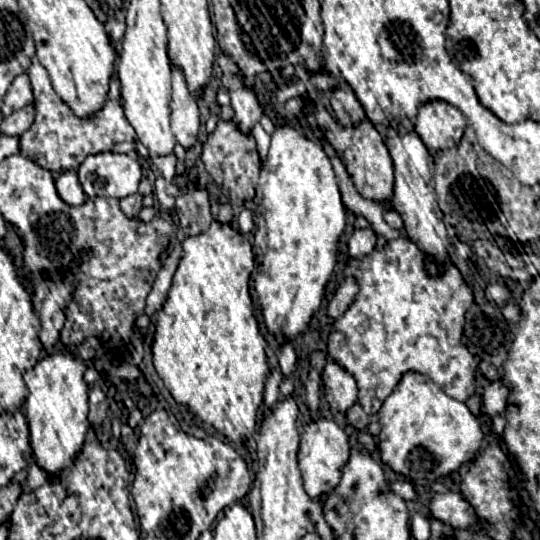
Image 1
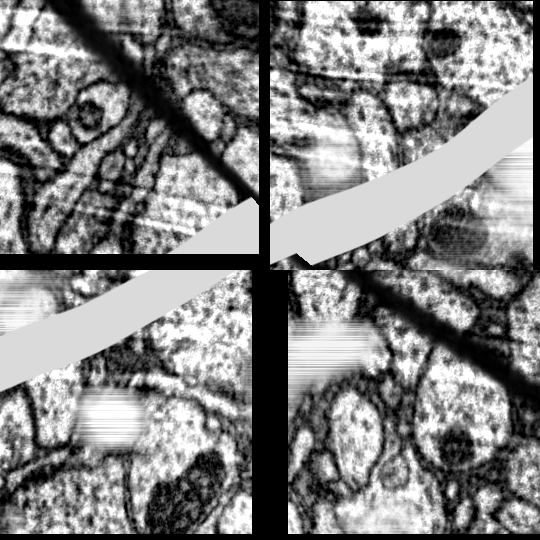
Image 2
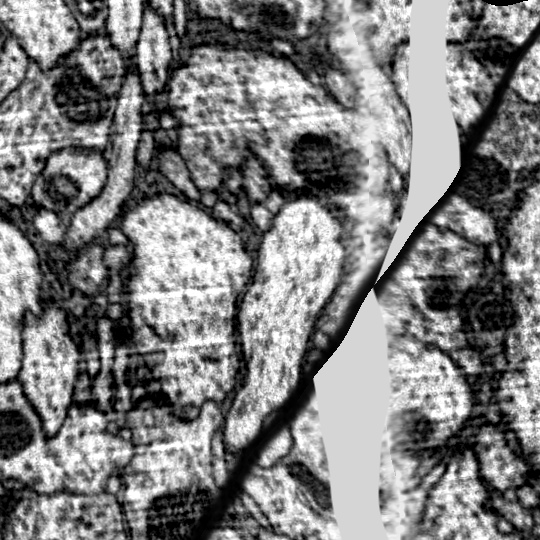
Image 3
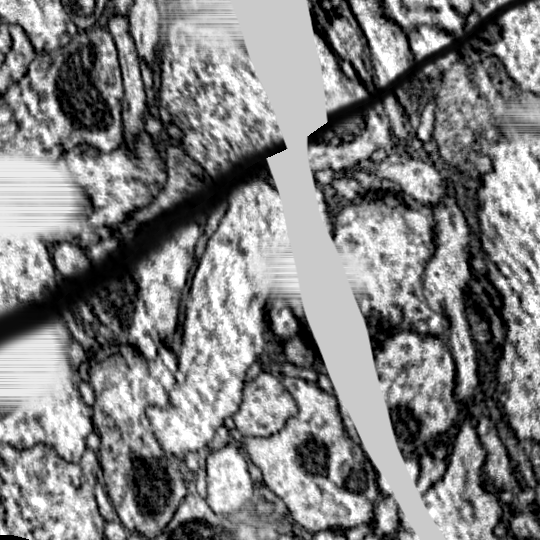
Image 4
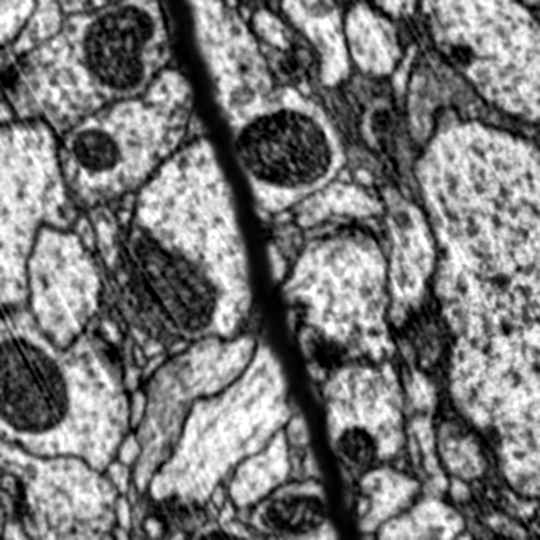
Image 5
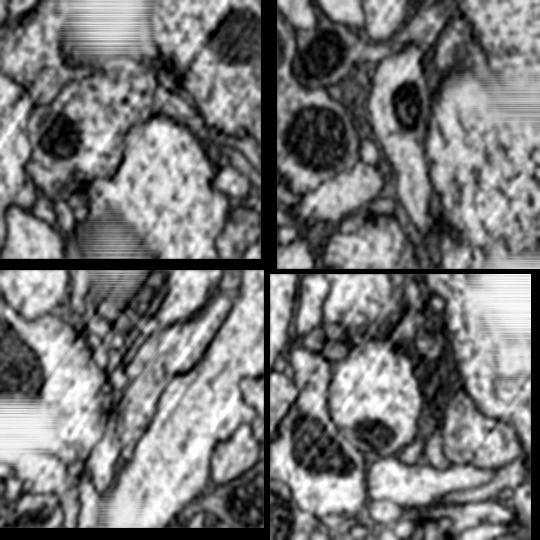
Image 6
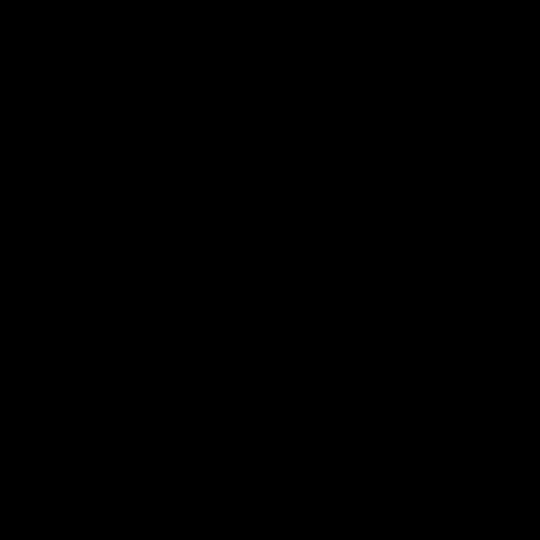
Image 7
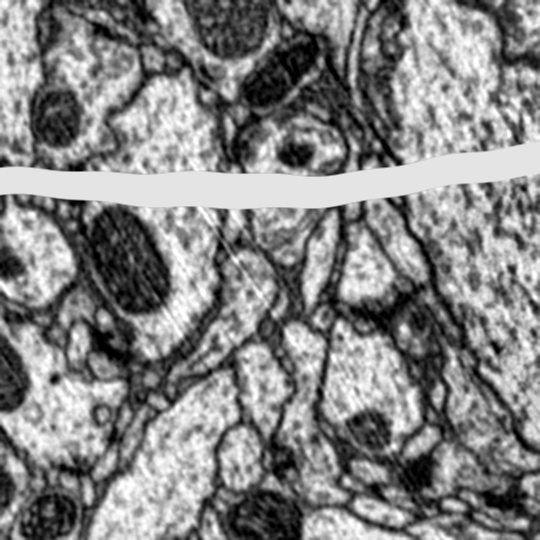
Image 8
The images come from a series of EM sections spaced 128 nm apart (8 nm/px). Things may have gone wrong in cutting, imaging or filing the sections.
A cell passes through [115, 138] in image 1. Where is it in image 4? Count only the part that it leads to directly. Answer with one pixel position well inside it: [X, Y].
[74, 95]

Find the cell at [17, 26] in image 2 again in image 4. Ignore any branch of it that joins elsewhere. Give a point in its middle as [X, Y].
[16, 65]

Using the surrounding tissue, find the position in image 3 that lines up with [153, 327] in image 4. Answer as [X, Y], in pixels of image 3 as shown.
[198, 365]

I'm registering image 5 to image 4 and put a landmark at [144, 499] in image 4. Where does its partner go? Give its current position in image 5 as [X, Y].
[167, 508]

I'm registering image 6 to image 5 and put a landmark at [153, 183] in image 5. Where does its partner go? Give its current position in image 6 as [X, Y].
[117, 180]

